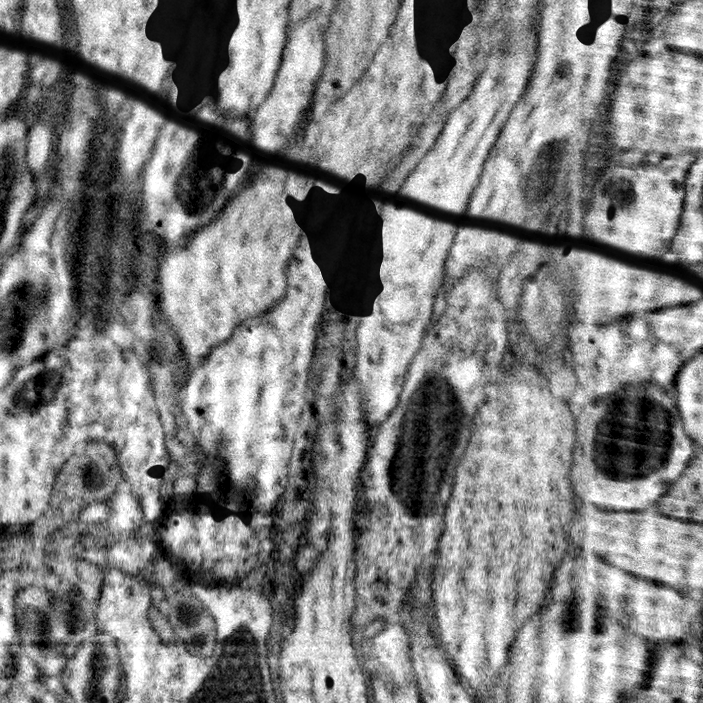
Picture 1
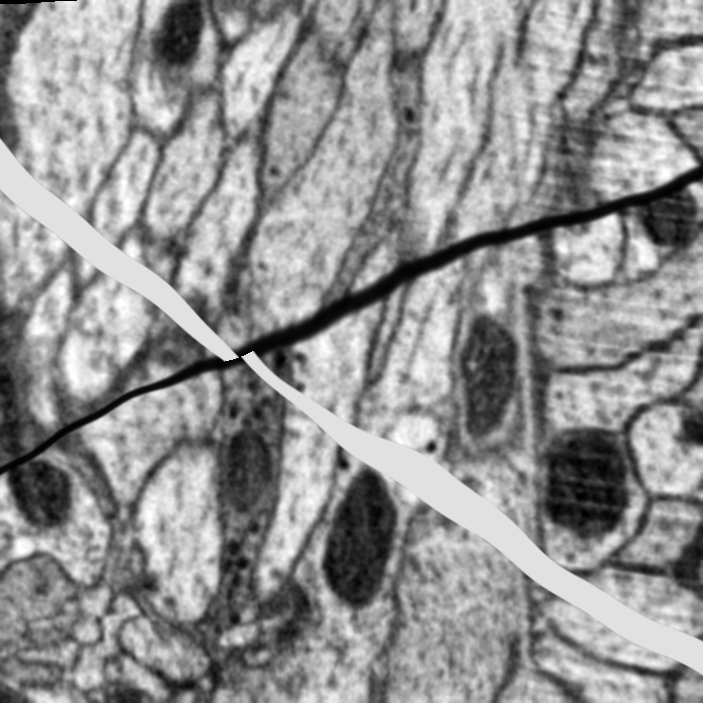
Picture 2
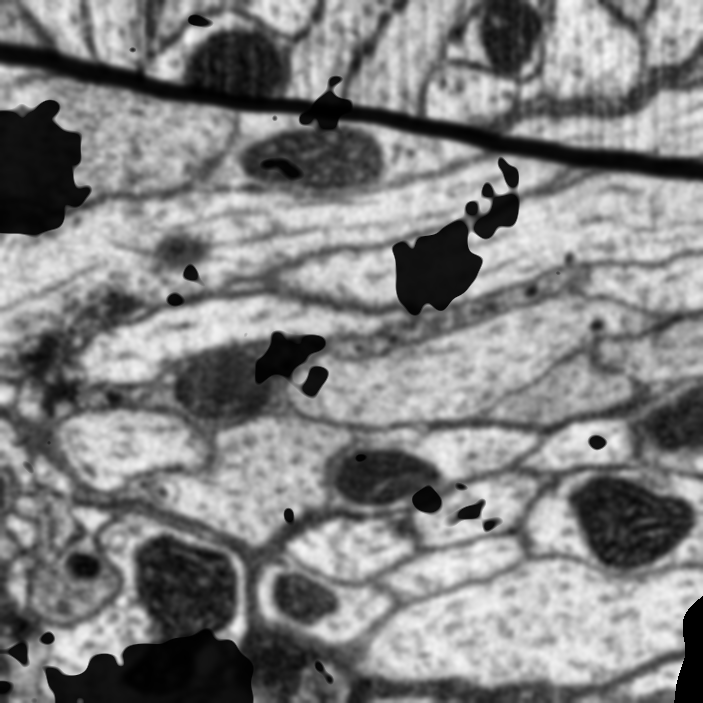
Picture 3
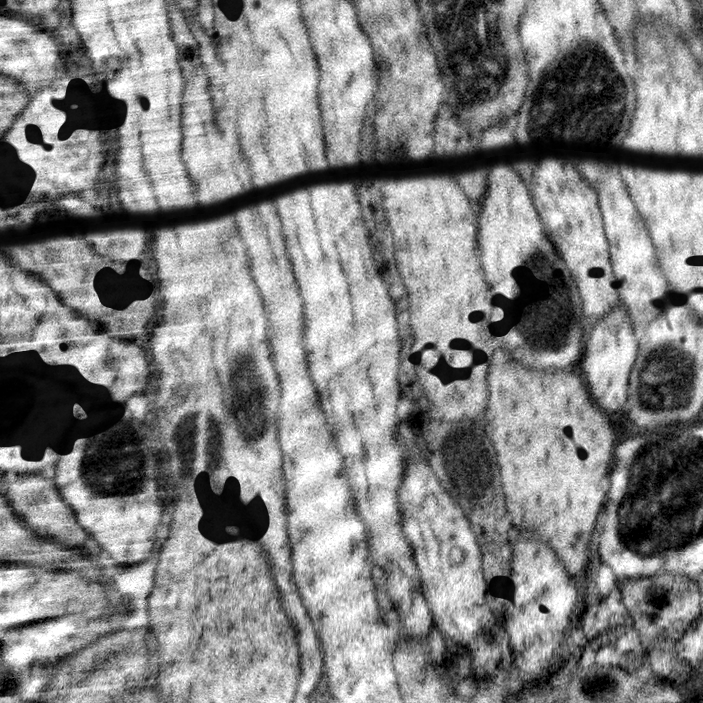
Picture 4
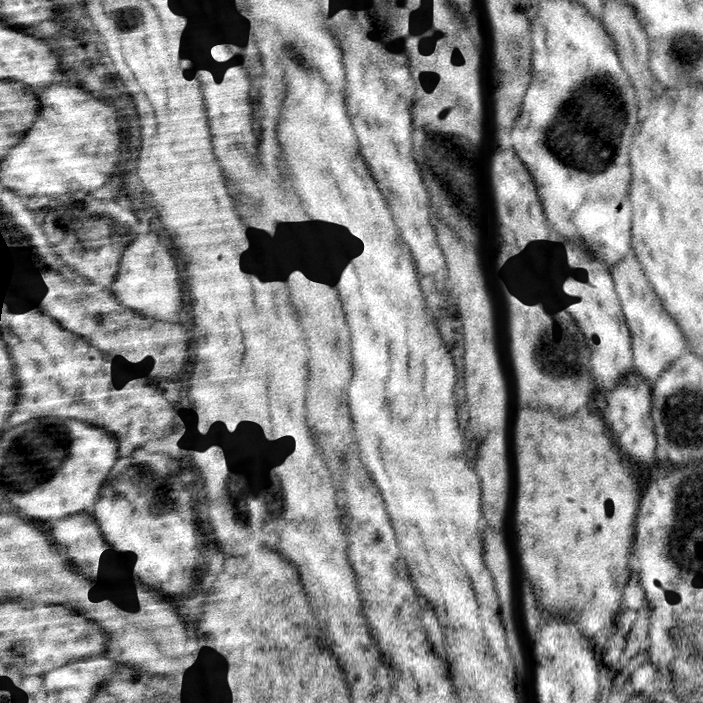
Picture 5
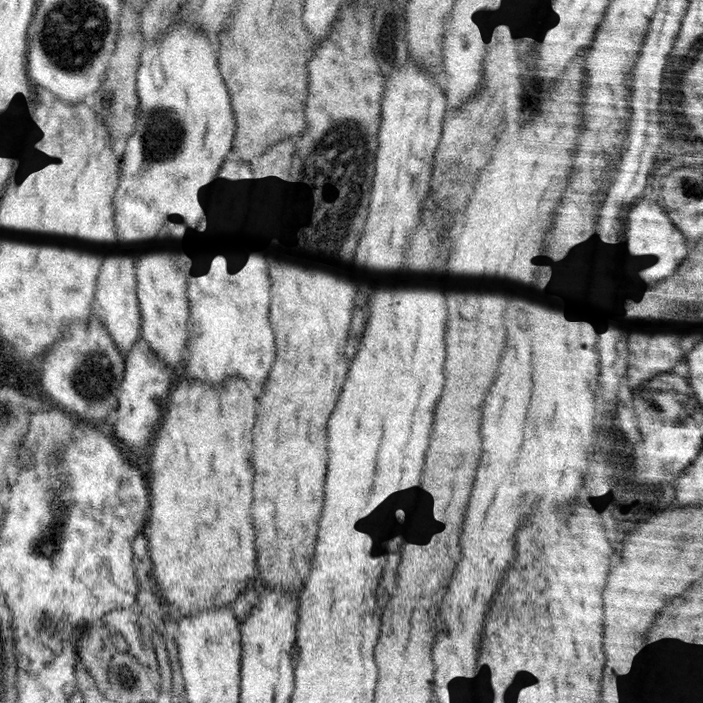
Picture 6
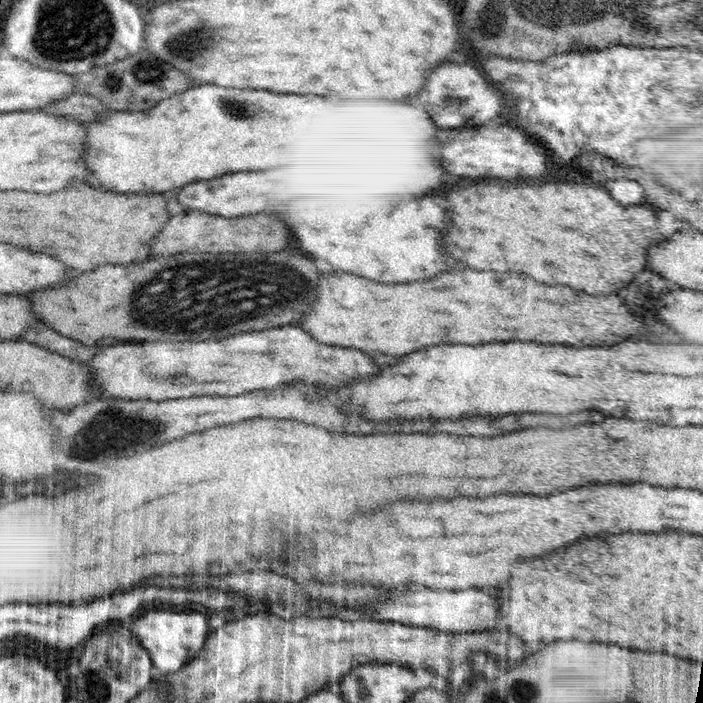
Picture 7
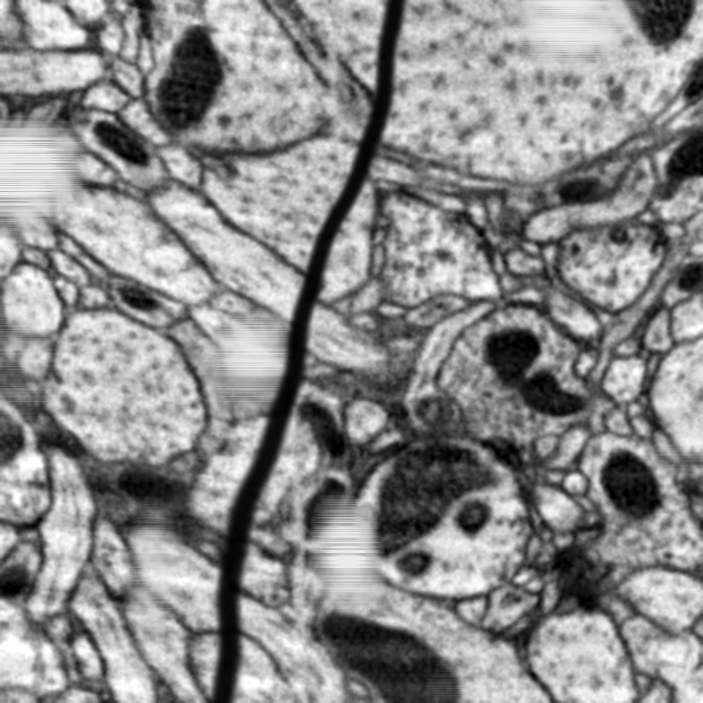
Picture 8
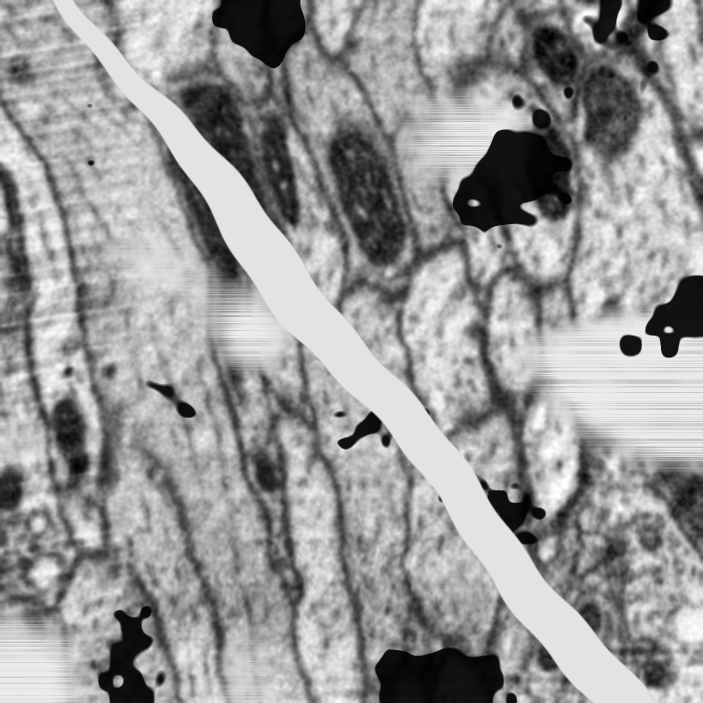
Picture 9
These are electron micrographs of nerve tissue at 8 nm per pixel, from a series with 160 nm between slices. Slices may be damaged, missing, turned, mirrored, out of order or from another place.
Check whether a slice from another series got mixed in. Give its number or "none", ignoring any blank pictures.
8

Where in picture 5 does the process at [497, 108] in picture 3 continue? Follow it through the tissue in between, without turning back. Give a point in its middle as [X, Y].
[145, 284]

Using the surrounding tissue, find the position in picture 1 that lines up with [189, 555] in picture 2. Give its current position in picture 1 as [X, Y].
[257, 453]

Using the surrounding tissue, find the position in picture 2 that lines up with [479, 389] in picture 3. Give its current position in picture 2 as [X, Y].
[293, 238]

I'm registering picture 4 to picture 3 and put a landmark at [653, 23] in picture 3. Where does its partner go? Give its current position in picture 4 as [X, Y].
[45, 90]

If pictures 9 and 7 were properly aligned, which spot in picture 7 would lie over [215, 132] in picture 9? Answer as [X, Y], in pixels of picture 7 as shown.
[155, 431]

